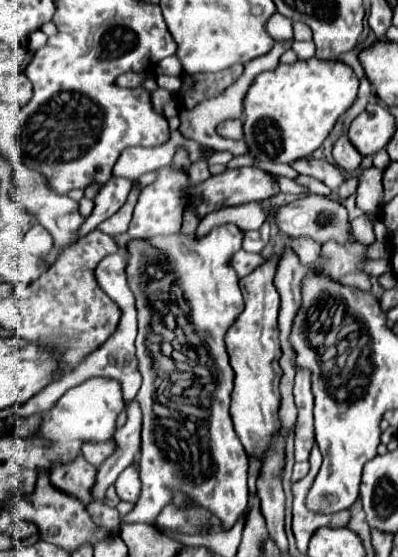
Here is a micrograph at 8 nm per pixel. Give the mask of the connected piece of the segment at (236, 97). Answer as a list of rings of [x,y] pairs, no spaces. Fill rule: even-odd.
[[[277,40],[275,46],[273,46],[267,54],[263,54],[263,56],[259,56],[259,58],[247,62],[247,64],[245,64],[245,72],[243,72],[243,76],[241,76],[233,86],[229,86],[221,96],[203,100],[203,102],[200,102],[193,109],[182,110],[179,114],[179,130],[182,135],[199,144],[207,144],[207,146],[211,146],[211,148],[215,148],[215,150],[229,150],[233,156],[245,156],[245,154],[249,154],[249,148],[245,146],[243,140],[241,140],[241,142],[239,142],[239,140],[233,142],[233,140],[221,138],[221,136],[215,132],[215,126],[217,126],[219,122],[227,120],[227,118],[237,118],[237,116],[241,116],[241,112],[243,112],[243,100],[245,100],[245,94],[247,94],[249,86],[253,84],[253,80],[255,80],[261,72],[265,72],[265,70],[273,70],[273,68],[279,64],[279,56],[281,56],[283,52],[287,52],[287,50],[291,48],[291,44],[293,44],[293,40],[285,40],[285,42],[279,42],[279,40]]]

